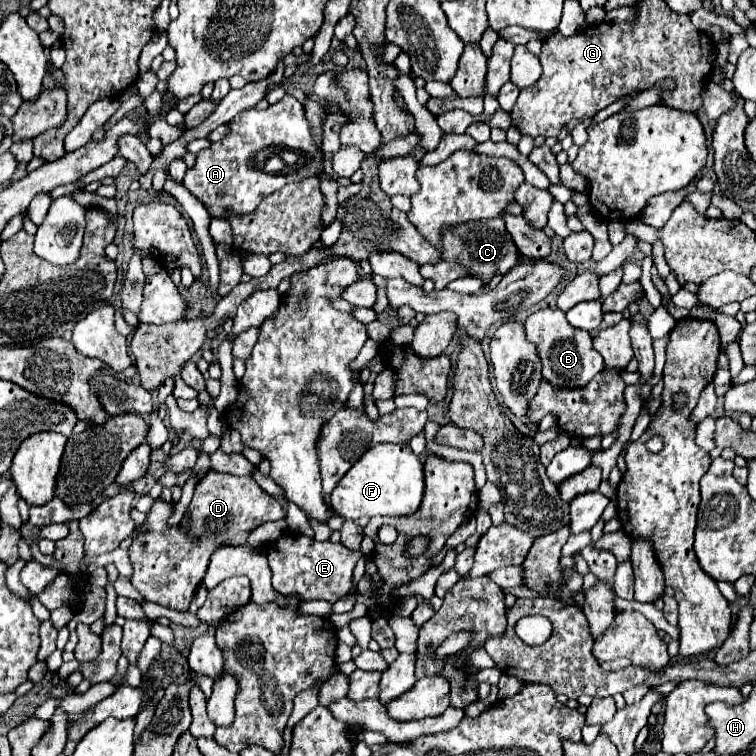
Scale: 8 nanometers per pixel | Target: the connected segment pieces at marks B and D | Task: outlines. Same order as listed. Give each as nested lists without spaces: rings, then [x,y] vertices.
[[[541,308],[527,318],[525,336],[539,348],[543,362],[543,378],[553,386],[585,386],[599,370],[605,368],[601,354],[591,346],[591,334],[579,330],[567,322],[567,316],[559,308]]]
[[[209,470],[197,484],[195,496],[185,510],[189,518],[189,528],[183,530],[179,524],[169,526],[169,518],[175,512],[177,502],[165,502],[157,498],[147,512],[147,520],[141,524],[145,534],[133,538],[129,548],[129,560],[133,564],[133,578],[131,584],[135,590],[151,602],[161,606],[169,606],[175,610],[187,610],[207,566],[211,562],[211,554],[221,546],[239,546],[245,544],[249,534],[269,522],[281,520],[285,516],[281,504],[269,496],[253,478],[233,476],[225,472]]]

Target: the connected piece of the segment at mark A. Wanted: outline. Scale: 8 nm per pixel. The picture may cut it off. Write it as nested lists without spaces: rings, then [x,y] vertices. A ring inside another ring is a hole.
[[[285,94],[263,112],[247,110],[237,114],[229,124],[229,134],[197,154],[195,166],[187,170],[183,180],[185,188],[217,218],[223,218],[225,208],[237,214],[253,212],[261,198],[289,182],[301,182],[323,170],[325,158],[313,144],[311,124],[307,122],[303,104],[291,94]]]

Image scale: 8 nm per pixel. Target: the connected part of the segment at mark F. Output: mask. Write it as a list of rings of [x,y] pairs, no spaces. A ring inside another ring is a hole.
[[[407,442],[375,444],[369,448],[345,474],[331,494],[333,508],[345,520],[359,520],[363,516],[409,516],[419,510],[425,494],[425,460],[417,456]]]

